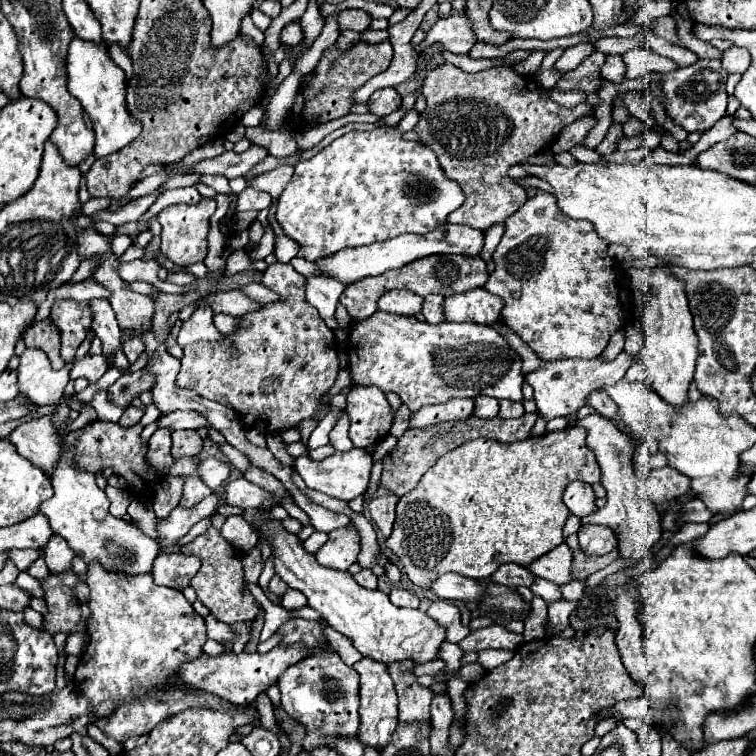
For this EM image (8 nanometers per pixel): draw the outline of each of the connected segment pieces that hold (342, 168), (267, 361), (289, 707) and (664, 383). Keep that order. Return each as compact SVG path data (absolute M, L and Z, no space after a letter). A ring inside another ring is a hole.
M376 128L368 132L352 130L324 146L314 158L294 166L294 176L278 198L276 222L300 244L300 258L316 260L346 246L384 242L406 232L426 234L444 224L448 214L460 208L462 202L464 194L460 186L442 174L442 168L428 146L402 140L402 132L396 128Z
M274 262L264 272L262 284L281 296L280 300L272 304L264 304L258 310L240 316L236 330L232 334L222 334L220 340L186 344L182 368L176 376L176 384L180 388L194 390L208 400L222 402L224 406L232 408L238 420L248 430L254 428L264 434L282 434L286 430L298 428L302 420L314 418L316 422L320 422L326 416L328 404L324 400L336 382L340 362L336 354L334 332L320 318L318 310L306 301L306 278L297 273L292 266Z
M326 648L320 652L310 652L302 662L290 666L280 678L278 686L282 692L282 708L306 726L304 750L312 750L314 746L326 746L320 736L338 734L352 736L360 726L360 678L352 666L346 666L342 658Z
M668 264L656 266L652 272L644 268L634 268L628 272L632 288L642 290L648 298L648 308L640 316L644 331L644 348L638 352L644 364L652 388L670 404L684 404L688 398L688 384L694 378L694 366L698 356L698 338L692 326L692 314L688 310L688 296L684 290L684 280L680 280Z

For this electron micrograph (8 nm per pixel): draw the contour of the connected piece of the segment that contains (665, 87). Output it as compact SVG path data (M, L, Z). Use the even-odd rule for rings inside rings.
M698 60L688 68L660 74L660 90L668 118L682 126L686 132L706 132L726 114L726 84L728 72L720 66L720 60ZM674 110L674 114L670 114Z

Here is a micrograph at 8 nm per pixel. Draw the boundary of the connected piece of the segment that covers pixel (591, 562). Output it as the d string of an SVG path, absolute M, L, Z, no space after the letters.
M576 534L572 538L565 539L566 544L573 551L573 567L572 567L572 578L573 580L586 579L591 574L605 568L607 565L616 561L619 557L618 546L608 553L607 555L601 557L587 556L579 547L579 541L576 540Z

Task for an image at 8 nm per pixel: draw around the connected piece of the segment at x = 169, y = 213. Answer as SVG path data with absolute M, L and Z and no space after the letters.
M174 204L168 206L160 212L158 220L162 224L162 254L172 260L174 264L182 264L182 266L190 266L196 262L204 262L206 254L208 254L208 232L210 232L210 216L212 216L212 208L210 204L198 204L192 206L192 214L190 214L190 206L188 204Z

